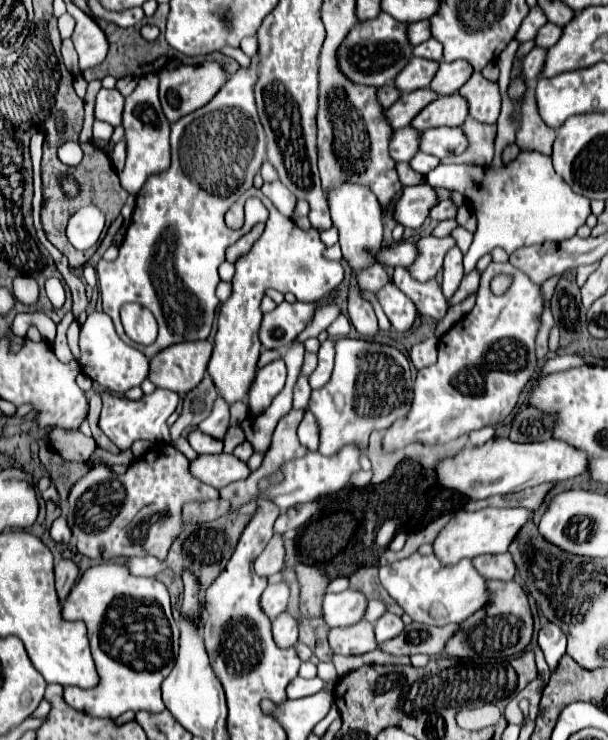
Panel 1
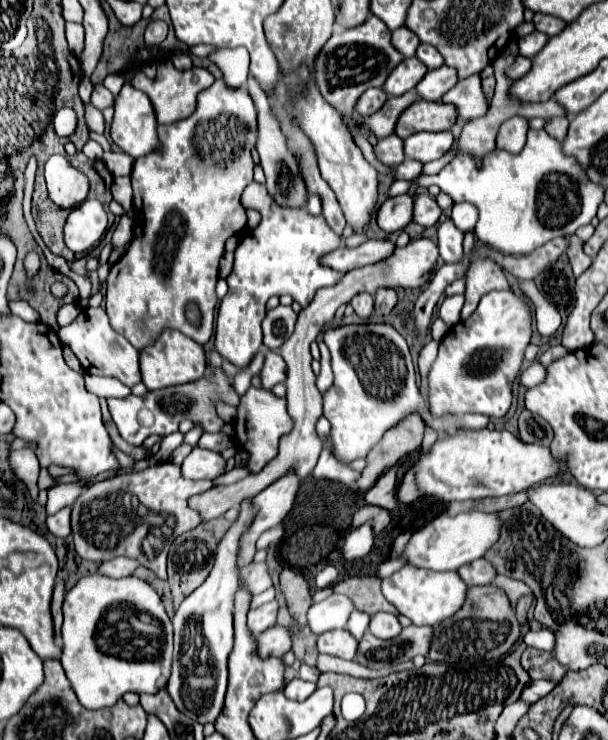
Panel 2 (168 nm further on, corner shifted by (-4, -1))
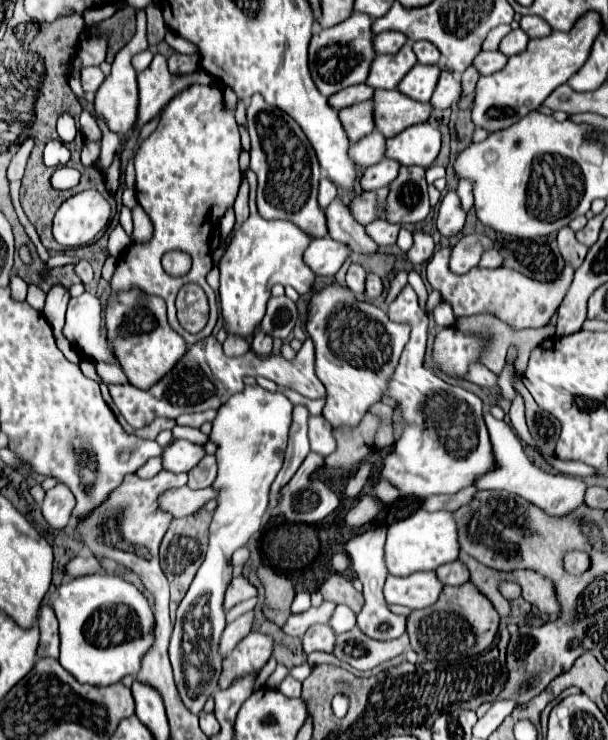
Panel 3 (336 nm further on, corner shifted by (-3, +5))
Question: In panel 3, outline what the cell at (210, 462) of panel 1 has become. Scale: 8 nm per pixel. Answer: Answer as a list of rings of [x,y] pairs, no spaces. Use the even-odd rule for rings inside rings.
[[[177,440],[163,452],[163,468],[171,472],[189,472],[205,456],[205,448],[189,440]]]

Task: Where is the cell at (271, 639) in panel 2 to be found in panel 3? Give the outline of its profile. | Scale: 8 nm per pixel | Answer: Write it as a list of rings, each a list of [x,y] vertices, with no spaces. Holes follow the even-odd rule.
[[[251,632],[243,638],[237,648],[223,660],[223,676],[219,680],[221,688],[227,688],[237,676],[259,672],[273,654],[273,638],[263,632]]]

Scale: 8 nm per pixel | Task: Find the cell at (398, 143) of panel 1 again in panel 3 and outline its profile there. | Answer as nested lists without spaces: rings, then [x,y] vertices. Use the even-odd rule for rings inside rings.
[[[375,130],[351,146],[351,158],[359,166],[373,166],[385,158],[385,142],[387,138]]]

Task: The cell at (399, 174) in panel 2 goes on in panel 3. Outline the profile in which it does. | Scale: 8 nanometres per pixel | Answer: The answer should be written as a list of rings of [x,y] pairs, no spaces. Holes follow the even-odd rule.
[[[383,158],[379,164],[369,166],[365,170],[365,174],[361,176],[359,184],[363,186],[363,190],[377,190],[381,186],[387,186],[399,176],[399,168],[401,168],[401,164],[397,160]]]

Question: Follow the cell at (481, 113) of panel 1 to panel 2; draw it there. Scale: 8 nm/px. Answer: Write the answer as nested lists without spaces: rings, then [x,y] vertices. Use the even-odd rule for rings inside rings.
[[[474,74],[472,78],[460,80],[448,94],[444,94],[444,104],[454,104],[458,118],[474,120],[488,112],[488,102],[484,98],[480,78]]]

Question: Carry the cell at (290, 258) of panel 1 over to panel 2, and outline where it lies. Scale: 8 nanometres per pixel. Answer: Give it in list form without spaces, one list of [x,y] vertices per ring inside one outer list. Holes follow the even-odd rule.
[[[250,182],[246,186],[242,194],[242,206],[256,208],[262,220],[240,240],[236,248],[234,268],[226,278],[228,294],[220,302],[216,316],[216,350],[222,354],[222,358],[246,368],[262,346],[260,324],[265,318],[270,296],[290,294],[302,308],[306,308],[318,288],[334,286],[342,274],[320,264],[320,256],[340,246],[340,236],[330,230],[322,216],[312,216],[308,210],[280,208],[268,196],[264,184],[258,182]]]

